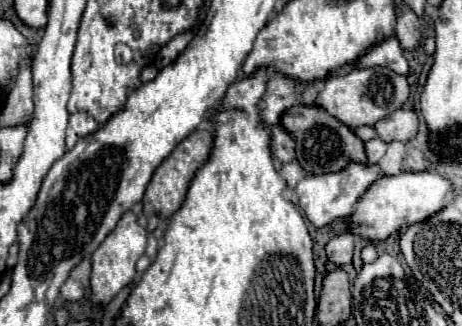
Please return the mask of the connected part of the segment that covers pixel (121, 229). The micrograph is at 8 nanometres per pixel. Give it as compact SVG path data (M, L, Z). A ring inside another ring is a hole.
M127 211L117 227L107 235L107 239L93 251L93 271L91 271L91 301L95 305L107 305L125 285L135 277L135 263L145 253L147 231L139 225L137 215Z

